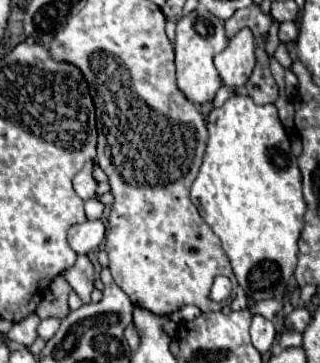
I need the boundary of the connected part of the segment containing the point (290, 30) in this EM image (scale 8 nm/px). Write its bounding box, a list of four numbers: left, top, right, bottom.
[278,22,298,44]

